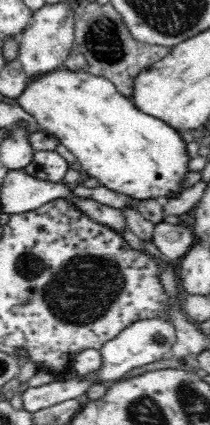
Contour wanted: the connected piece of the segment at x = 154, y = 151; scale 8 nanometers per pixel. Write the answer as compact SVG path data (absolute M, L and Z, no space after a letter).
M62 67L54 72L37 75L37 78L30 78L17 99L19 106L28 115L32 115L48 133L54 135L60 144L67 147L77 158L77 163L80 163L85 174L96 178L100 186L136 201L155 198L164 202L184 191L181 181L190 172L190 157L179 130L161 119L142 113L109 79Z

